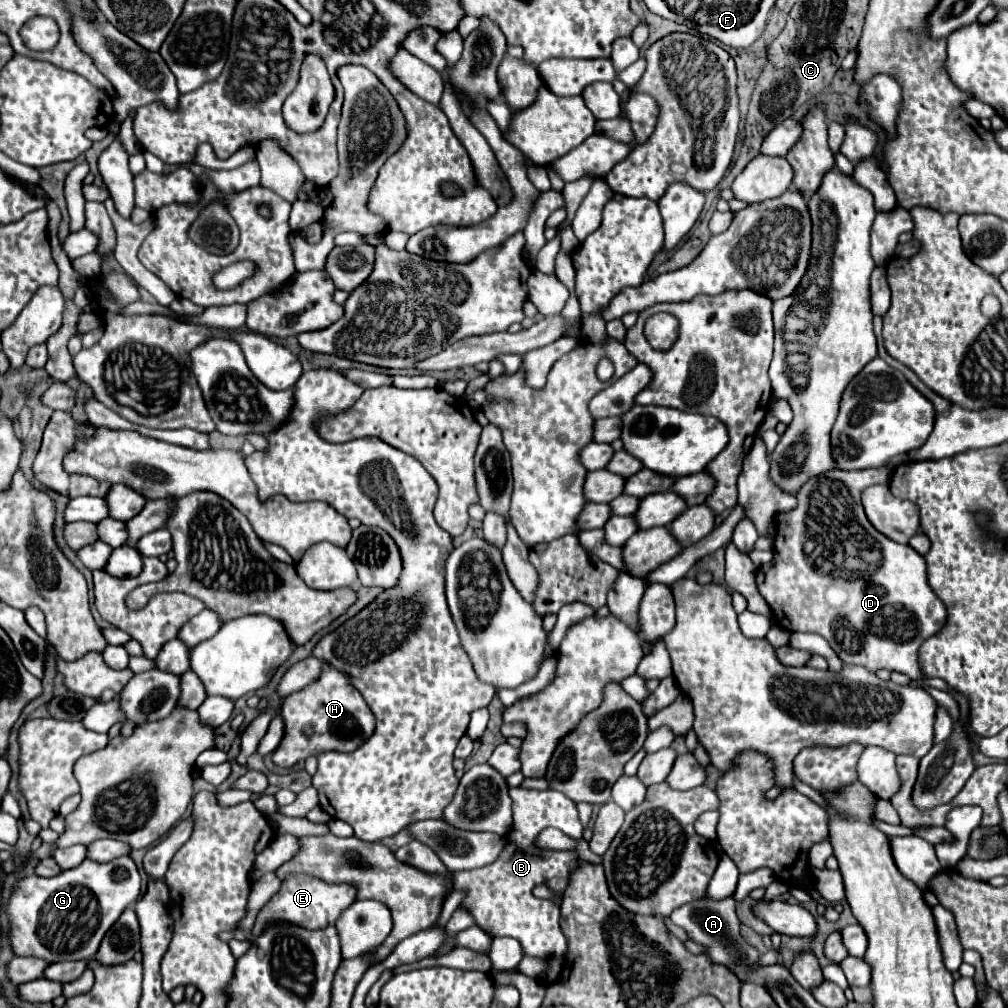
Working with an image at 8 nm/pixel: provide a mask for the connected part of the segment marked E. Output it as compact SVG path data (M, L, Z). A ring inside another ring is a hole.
M304 873L286 875L280 891L260 909L256 923L252 927L252 937L256 939L256 935L260 935L264 927L272 927L272 923L292 923L310 931L326 929L330 925L336 925L340 911L348 909L354 901L356 901L356 885L352 883L326 883L322 879Z

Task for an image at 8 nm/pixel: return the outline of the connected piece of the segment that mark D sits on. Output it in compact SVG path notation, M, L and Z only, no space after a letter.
M880 467L880 469L862 469L862 471L828 471L824 475L818 475L814 479L810 479L800 491L798 491L798 507L794 511L790 511L788 515L778 513L776 515L776 525L778 525L778 533L774 539L774 567L766 571L764 579L760 581L760 571L756 575L756 583L758 583L758 591L760 595L766 599L766 603L770 605L772 613L774 613L774 621L788 629L788 631L806 631L806 633L818 633L822 635L830 647L834 649L834 653L844 661L844 663L852 663L852 665L862 665L868 671L878 671L878 669L888 669L888 671L898 671L908 675L912 681L922 681L926 675L920 667L918 661L918 651L922 647L922 643L932 637L934 633L938 633L944 623L946 623L946 605L936 597L936 593L932 591L932 587L928 585L928 575L926 575L926 561L924 557L920 557L910 545L900 545L894 543L890 539L886 539L882 533L878 533L872 523L866 519L864 511L862 511L862 503L860 503L860 495L866 487L876 485L876 483L890 483L892 477L892 469L888 467Z

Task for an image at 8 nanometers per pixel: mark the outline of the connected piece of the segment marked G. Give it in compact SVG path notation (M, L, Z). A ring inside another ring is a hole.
M118 857L110 863L96 863L86 859L74 869L66 869L56 877L26 877L18 881L14 893L6 905L8 913L8 935L16 955L42 957L48 963L56 961L74 961L74 959L92 959L98 951L98 945L106 931L118 921L122 911L132 905L140 895L140 873L134 861Z

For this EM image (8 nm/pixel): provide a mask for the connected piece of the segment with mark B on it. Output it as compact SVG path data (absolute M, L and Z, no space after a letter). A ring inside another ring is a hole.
M512 787L512 811L514 825L508 833L508 841L502 849L502 855L486 867L472 871L456 871L454 888L466 891L460 906L465 907L478 919L484 931L490 931L494 937L514 937L522 943L526 955L566 955L566 937L560 929L560 907L548 899L534 899L534 885L546 883L550 889L564 893L568 885L568 873L576 867L578 855L572 851L544 851L534 845L536 835L546 827L556 827L562 833L582 839L582 825L578 819L576 803L560 791L536 791L524 787Z

